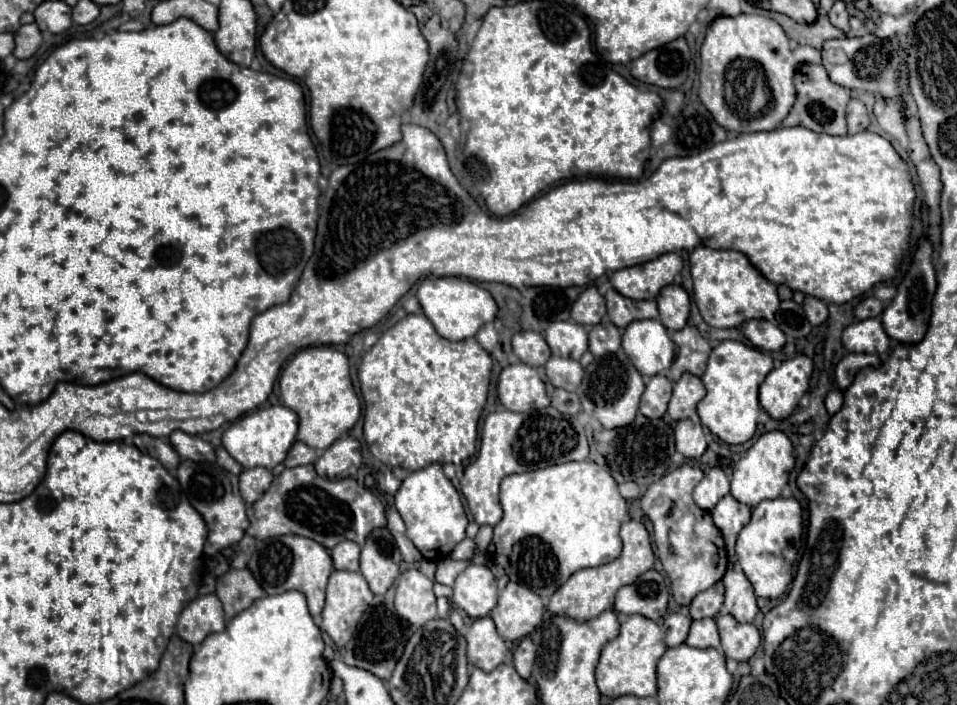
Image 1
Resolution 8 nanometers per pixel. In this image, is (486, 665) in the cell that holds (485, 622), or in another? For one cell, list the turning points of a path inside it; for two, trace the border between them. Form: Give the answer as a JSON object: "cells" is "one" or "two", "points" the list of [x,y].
{"cells":"one","points":[[485,644]]}

